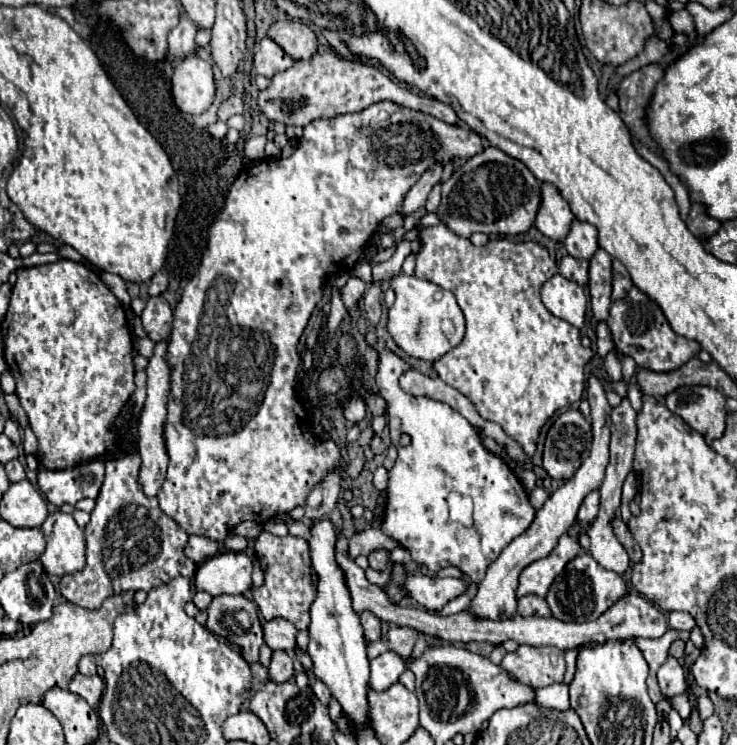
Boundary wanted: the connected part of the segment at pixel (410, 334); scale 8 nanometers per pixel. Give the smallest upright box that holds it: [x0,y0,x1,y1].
[388,272,464,362]

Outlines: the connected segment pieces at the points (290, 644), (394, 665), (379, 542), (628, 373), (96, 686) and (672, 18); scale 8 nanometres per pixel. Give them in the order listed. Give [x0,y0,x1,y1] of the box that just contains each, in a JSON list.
[[264,618,298,652],[370,652,406,692],[350,526,398,558],[622,356,636,382],[70,674,104,708],[668,8,695,33]]

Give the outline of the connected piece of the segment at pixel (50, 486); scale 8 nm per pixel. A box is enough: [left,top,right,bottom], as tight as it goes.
[38,460,104,506]

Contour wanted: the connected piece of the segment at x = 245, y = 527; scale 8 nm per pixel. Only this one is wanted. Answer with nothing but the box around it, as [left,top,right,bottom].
[233,521,262,539]

